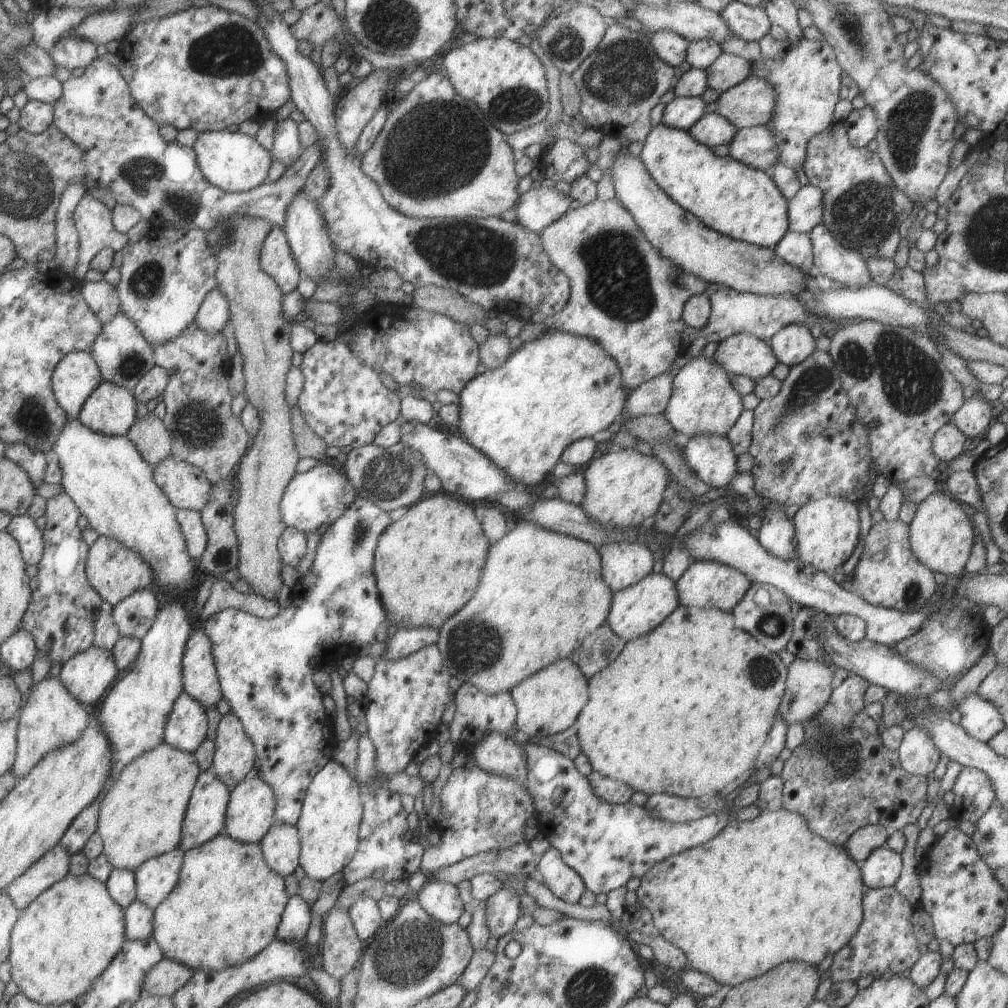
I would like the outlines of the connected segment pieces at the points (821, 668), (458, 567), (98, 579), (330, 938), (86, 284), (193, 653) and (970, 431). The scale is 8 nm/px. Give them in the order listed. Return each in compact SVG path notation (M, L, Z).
M796 659L789 666L779 715L790 726L820 712L832 694L835 670L825 662Z
M425 494L416 504L413 504L408 508L408 511L397 521L393 522L382 532L378 546L376 547L374 572L377 578L378 592L384 607L386 616L394 626L398 628L439 628L448 620L452 618L456 612L462 610L470 600L472 600L472 594L476 592L478 584L480 584L480 576L482 576L484 570L484 562L488 556L490 542L482 530L480 522L475 517L475 510L473 504L463 502L462 500L456 500L452 498L450 494Z
M99 536L89 546L86 560L86 574L90 584L103 600L112 606L134 594L136 590L153 587L154 572L152 572L150 564L146 564L142 560L142 556L136 554L135 550L126 548L122 542L118 542L114 538Z
M332 907L325 915L324 938L320 944L321 968L332 978L342 980L358 968L366 943L360 940L349 910Z
M84 280L81 283L81 293L102 326L114 320L116 314L121 311L117 288L106 281L92 282Z
M201 626L190 635L186 644L183 656L183 690L205 710L218 706L223 698L212 643Z
M980 396L966 399L958 412L954 413L953 423L968 437L986 437L987 431L995 421L991 404Z

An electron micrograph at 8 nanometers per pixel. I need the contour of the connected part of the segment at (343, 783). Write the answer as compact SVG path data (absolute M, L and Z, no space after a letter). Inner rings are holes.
M333 758L312 778L296 824L301 842L299 865L308 878L323 882L332 875L343 872L357 853L362 814L360 783Z

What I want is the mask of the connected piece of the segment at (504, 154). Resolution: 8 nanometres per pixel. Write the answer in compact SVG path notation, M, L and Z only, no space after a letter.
M444 71L434 72L434 74L428 75L425 80L416 83L414 90L409 94L399 95L397 99L391 100L388 105L389 115L384 123L384 128L382 128L378 138L374 141L374 146L364 154L364 158L361 160L361 168L369 178L372 178L372 180L378 184L378 188L380 188L384 200L386 200L392 208L395 208L403 215L412 216L412 218L498 217L502 216L504 212L516 208L518 198L520 198L520 194L518 194L519 178L515 169L518 153L510 148L510 145L505 139L506 135L492 126L492 122L482 114L482 110L480 110L474 102L462 98L462 96L454 90L454 86L452 86L450 79Z

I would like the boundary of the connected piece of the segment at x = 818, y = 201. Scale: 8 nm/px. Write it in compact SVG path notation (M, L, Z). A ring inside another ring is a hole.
M812 185L801 186L798 194L788 201L789 230L797 233L809 234L818 224L823 223L824 198L823 192Z

